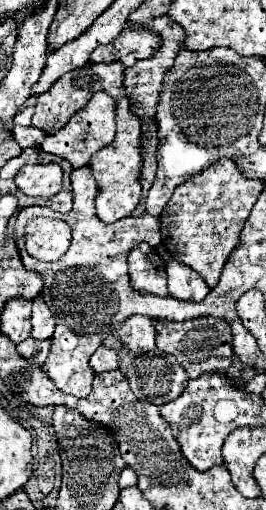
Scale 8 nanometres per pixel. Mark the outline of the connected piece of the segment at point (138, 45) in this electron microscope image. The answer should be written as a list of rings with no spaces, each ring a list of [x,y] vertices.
[[[123,30],[113,42],[95,48],[91,62],[123,62],[125,66],[133,66],[135,62],[147,58],[155,46],[159,46],[159,38],[151,38],[149,34],[135,34],[135,30]]]

